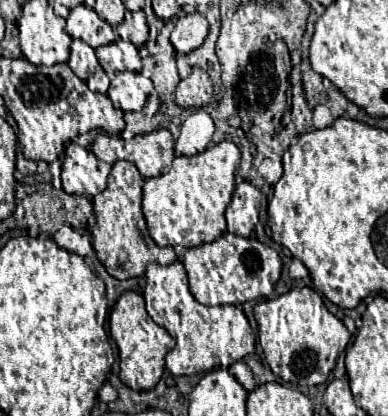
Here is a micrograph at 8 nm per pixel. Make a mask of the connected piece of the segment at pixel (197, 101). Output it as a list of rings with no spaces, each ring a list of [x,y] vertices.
[[[195,67],[191,75],[181,79],[181,83],[177,85],[175,103],[179,107],[203,107],[209,105],[211,95],[213,95],[213,83],[209,75],[203,69]]]

